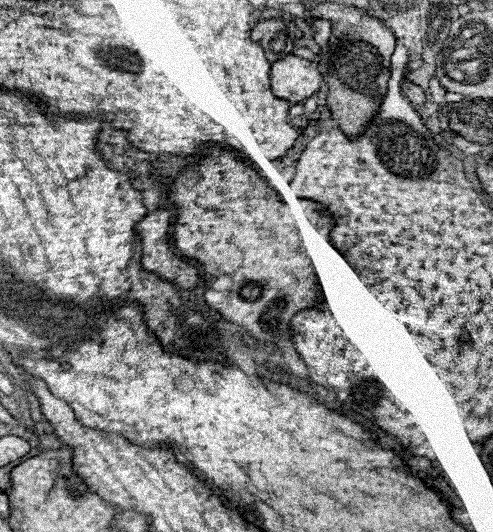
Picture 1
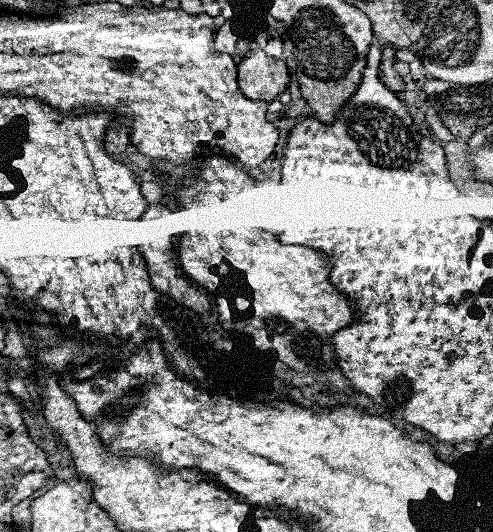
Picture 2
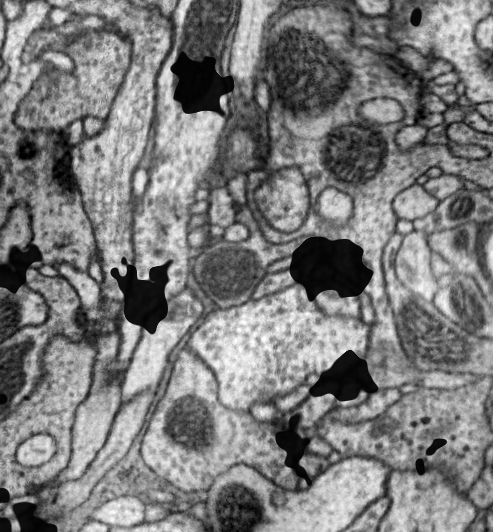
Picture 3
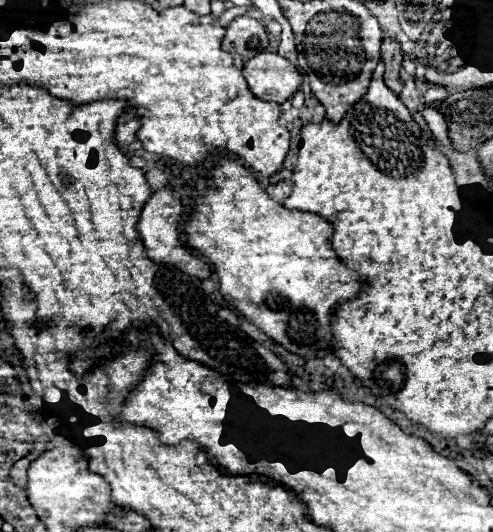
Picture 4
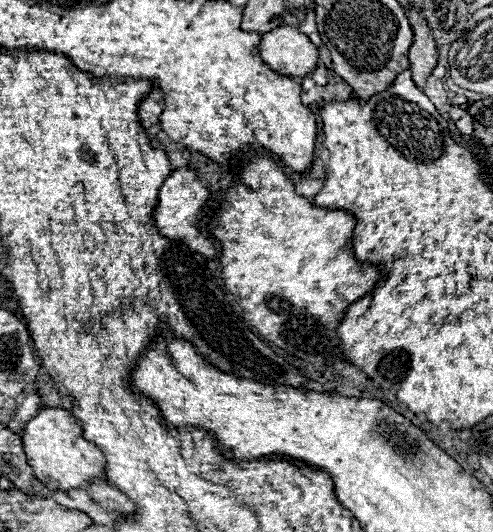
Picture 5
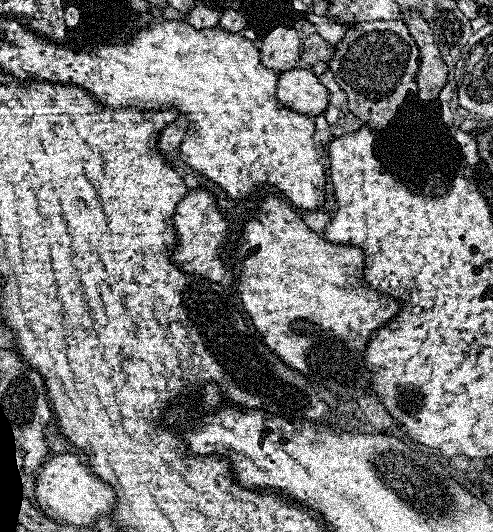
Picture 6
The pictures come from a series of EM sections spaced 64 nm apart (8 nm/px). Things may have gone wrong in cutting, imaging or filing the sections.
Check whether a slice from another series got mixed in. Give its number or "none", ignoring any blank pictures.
3

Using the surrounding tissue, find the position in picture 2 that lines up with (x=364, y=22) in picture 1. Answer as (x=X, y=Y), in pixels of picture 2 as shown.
(x=331, y=12)

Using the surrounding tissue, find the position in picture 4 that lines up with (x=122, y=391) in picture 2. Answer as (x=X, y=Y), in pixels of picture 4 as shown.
(x=118, y=359)

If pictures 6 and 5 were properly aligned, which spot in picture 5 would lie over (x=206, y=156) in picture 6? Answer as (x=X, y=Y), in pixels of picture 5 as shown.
(x=190, y=129)

